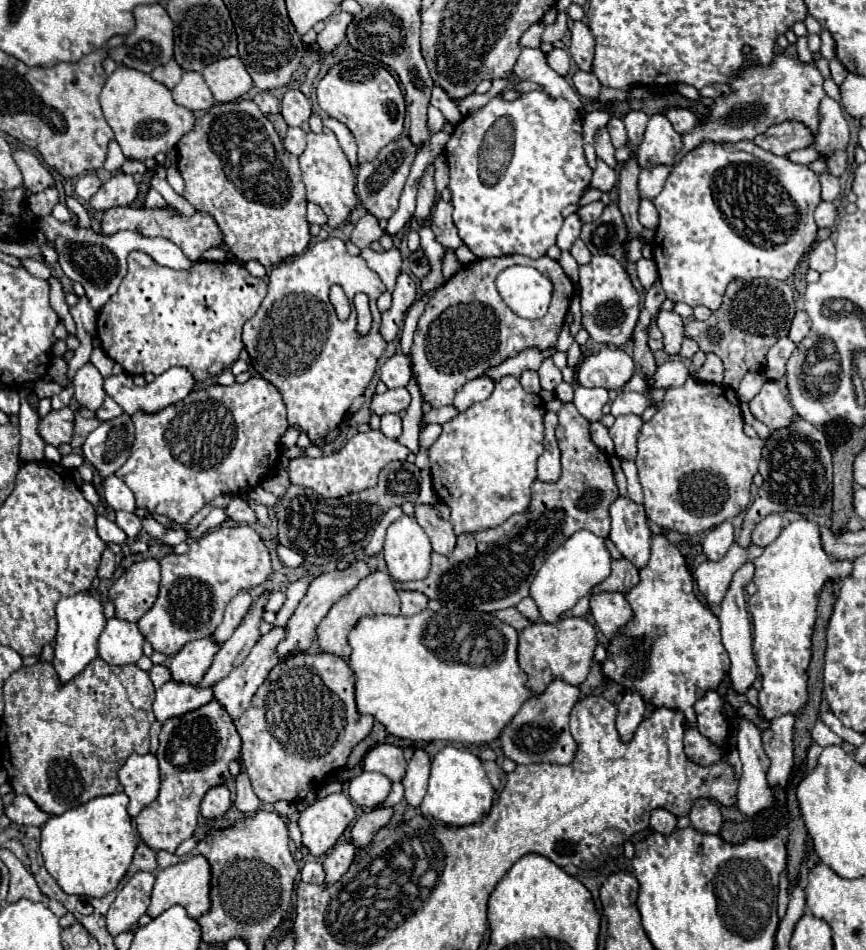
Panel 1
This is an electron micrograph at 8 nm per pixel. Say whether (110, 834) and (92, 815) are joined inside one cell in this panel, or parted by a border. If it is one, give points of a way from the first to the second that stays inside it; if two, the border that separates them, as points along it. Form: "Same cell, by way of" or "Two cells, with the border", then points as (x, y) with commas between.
Same cell, by way of (101, 824)

